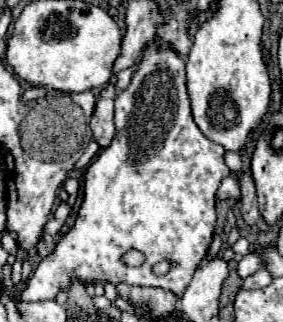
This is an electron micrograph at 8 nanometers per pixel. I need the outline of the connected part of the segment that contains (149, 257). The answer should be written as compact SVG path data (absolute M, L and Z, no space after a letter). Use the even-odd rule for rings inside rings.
M151 40L137 58L137 70L127 90L115 98L115 138L101 150L85 174L85 198L79 208L75 226L57 242L55 252L41 260L29 278L21 300L55 300L59 290L65 290L73 278L87 280L111 280L113 284L127 282L139 286L157 286L173 292L177 298L183 296L193 272L199 268L203 256L213 240L215 226L215 192L231 170L223 162L223 146L205 138L191 116L189 96L185 90L185 60L165 40ZM125 250L143 250L145 264L129 268L121 256ZM155 262L171 262L171 270L165 276L155 276L151 266Z

